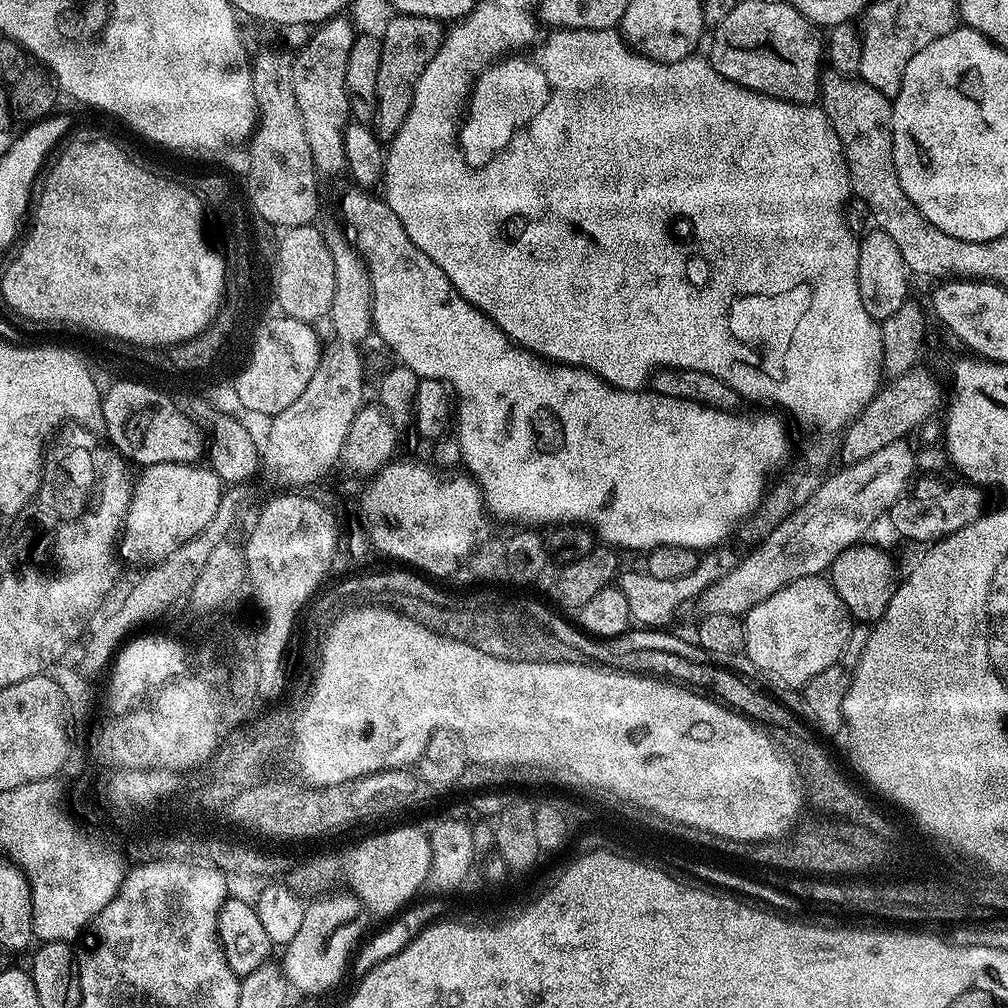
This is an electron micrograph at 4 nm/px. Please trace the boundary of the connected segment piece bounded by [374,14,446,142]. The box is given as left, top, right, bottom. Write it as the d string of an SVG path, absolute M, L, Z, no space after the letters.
M393 15L381 37L382 58L378 66L374 131L381 141L392 141L398 130L402 130L402 122L406 122L406 114L410 114L410 106L414 102L414 89L418 78L422 78L426 66L430 66L430 58L438 54L445 35L445 25L434 18Z

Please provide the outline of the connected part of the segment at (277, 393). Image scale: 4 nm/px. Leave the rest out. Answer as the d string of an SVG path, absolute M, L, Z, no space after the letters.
M283 314L277 317L277 320L266 321L257 330L252 357L234 382L235 398L242 402L242 406L258 411L266 418L278 415L301 397L302 390L318 369L322 349L322 340L316 337L311 323Z

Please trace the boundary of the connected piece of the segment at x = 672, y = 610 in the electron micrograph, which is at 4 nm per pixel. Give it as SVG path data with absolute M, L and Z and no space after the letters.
M720 546L715 550L708 550L701 555L698 566L686 578L670 580L668 578L654 578L647 570L640 572L621 571L618 576L618 591L627 600L630 606L630 614L637 625L645 628L667 629L668 624L676 616L676 611L683 606L687 600L695 601L708 589L718 578L722 578L734 566L734 559L727 552L727 547Z

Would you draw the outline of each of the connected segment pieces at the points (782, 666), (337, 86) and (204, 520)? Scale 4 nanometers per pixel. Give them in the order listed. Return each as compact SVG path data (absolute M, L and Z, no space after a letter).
M823 575L798 578L790 586L782 586L770 598L758 602L743 617L744 652L757 673L766 670L788 680L788 689L803 689L805 684L830 666L841 663L840 655L852 636L854 621L842 598L834 590L831 579Z
M333 18L330 20L324 21L323 24L319 25L315 29L316 32L313 34L310 42L301 50L300 54L296 54L293 59L292 69L294 70L294 78L292 81L294 82L294 96L298 101L299 112L302 114L302 122L306 131L306 140L310 143L310 152L311 157L314 159L314 166L316 168L317 173L321 176L336 176L340 172L344 172L347 169L346 162L346 152L345 152L345 136L344 130L347 128L351 117L351 108L349 106L349 96L348 91L346 90L346 60L349 57L349 50L351 46L353 46L354 41L356 40L357 33L353 29L353 22L348 18Z
M199 463L195 464L149 464L143 469L144 472L136 480L136 485L132 488L132 501L129 499L126 504L126 511L122 518L122 535L118 540L118 552L121 557L124 556L156 556L152 558L163 558L174 554L174 550L178 550L178 546L182 546L186 542L190 542L190 538L194 538L202 530L206 530L207 524L210 523L210 518L214 518L214 510L218 510L218 502L222 495L222 481L217 478L211 467L203 466L200 468Z

